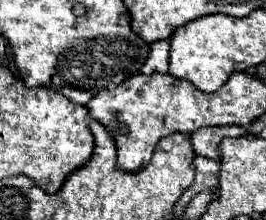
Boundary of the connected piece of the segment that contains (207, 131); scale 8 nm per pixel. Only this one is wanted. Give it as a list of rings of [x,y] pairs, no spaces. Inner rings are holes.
[[[210,126],[210,128],[202,128],[202,130],[192,132],[190,142],[194,146],[196,156],[220,160],[220,154],[218,154],[220,140],[226,136],[242,136],[242,134],[246,134],[242,126],[216,126],[216,128]]]

